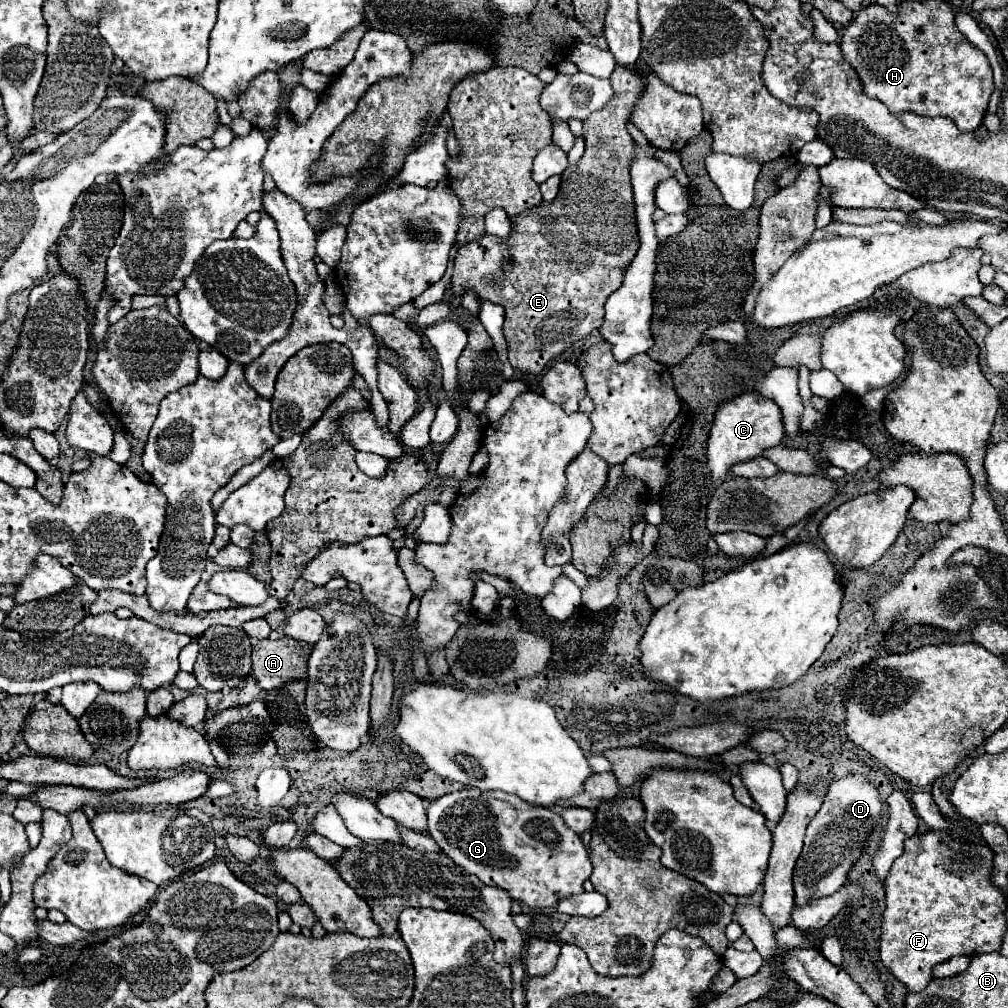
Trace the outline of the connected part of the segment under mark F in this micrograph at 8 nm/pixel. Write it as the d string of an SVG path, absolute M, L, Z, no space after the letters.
M938 831L916 833L904 843L904 855L894 861L884 881L886 913L880 959L910 993L930 983L934 965L954 955L978 955L1002 947L1006 897L990 885L992 859L994 853L986 843L964 843Z

